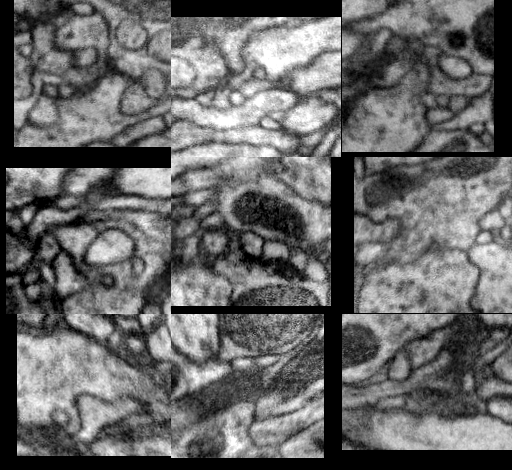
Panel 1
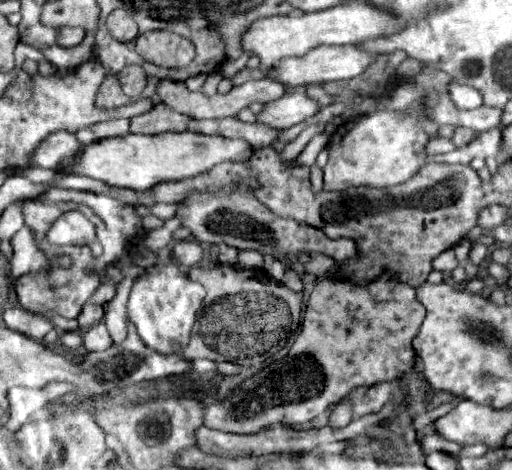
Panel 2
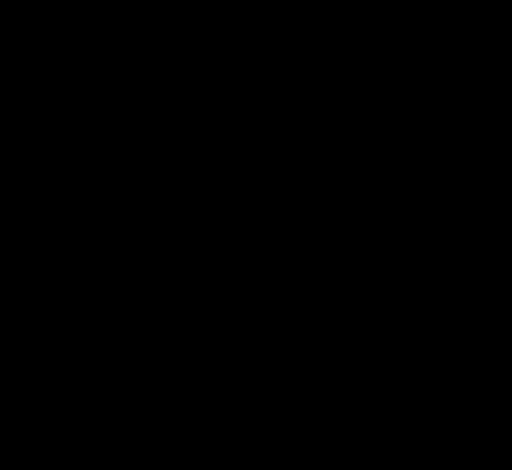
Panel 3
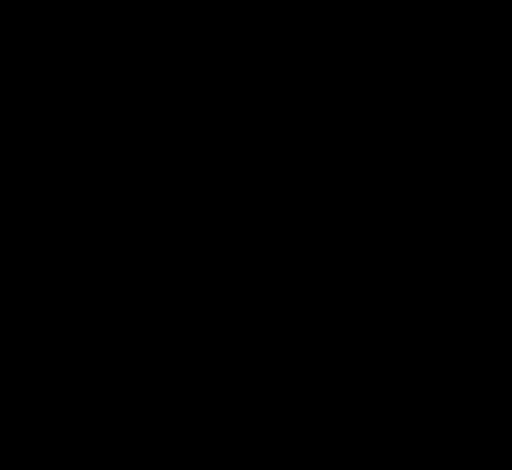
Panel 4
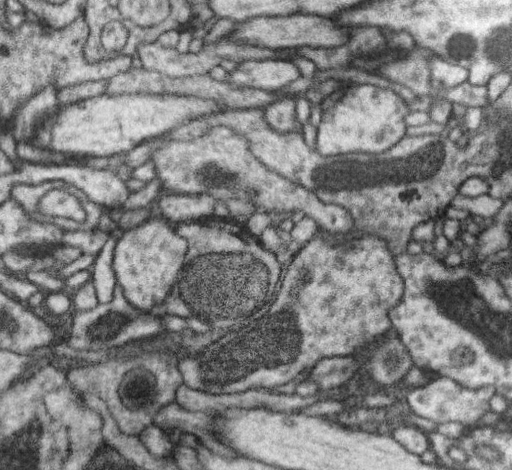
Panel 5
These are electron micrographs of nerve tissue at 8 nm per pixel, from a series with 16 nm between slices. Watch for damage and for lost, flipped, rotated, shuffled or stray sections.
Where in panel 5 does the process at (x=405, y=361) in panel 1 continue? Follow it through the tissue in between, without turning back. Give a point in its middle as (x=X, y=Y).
(x=307, y=389)

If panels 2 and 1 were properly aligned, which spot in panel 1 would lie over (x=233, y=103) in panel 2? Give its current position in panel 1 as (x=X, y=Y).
(x=250, y=112)

